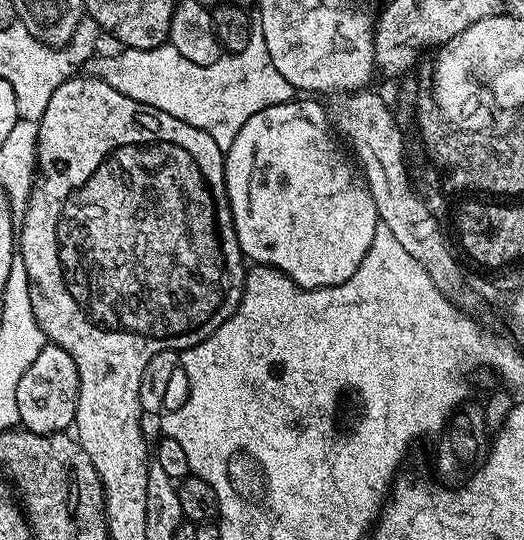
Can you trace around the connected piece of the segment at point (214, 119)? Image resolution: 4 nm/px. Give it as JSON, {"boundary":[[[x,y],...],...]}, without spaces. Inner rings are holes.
{"boundary":[[[257,16],[251,19],[249,44],[245,44],[241,52],[222,56],[209,67],[185,60],[181,52],[170,44],[148,50],[123,48],[119,52],[112,58],[94,56],[88,59],[86,69],[102,82],[117,88],[121,96],[129,96],[149,108],[169,112],[169,116],[177,116],[177,120],[185,120],[185,124],[193,124],[193,128],[209,132],[217,148],[225,152],[233,140],[237,140],[237,132],[245,128],[245,120],[249,120],[249,116],[257,116],[257,112],[273,108],[273,104],[290,102],[297,94],[289,80],[273,68],[269,48],[265,48],[265,32],[261,32]]]}

